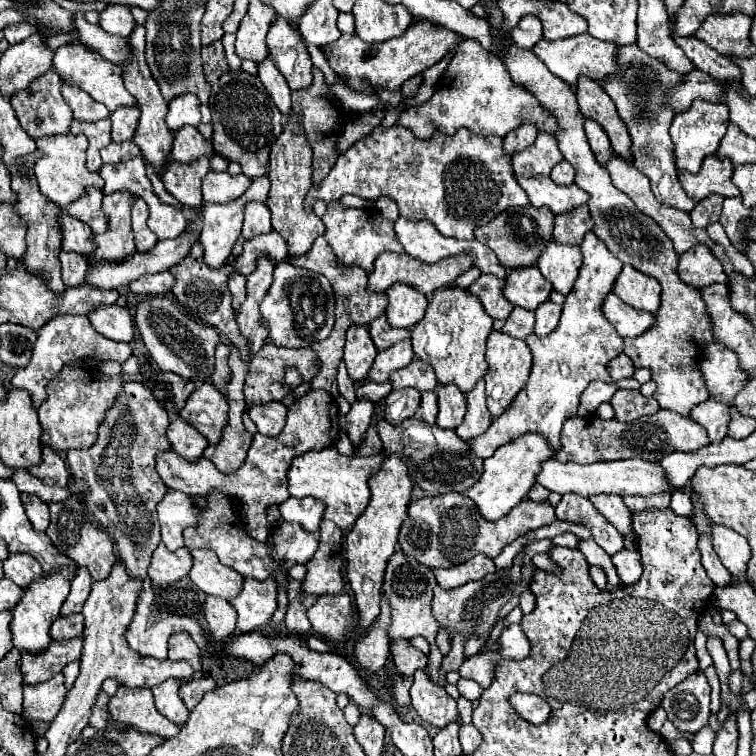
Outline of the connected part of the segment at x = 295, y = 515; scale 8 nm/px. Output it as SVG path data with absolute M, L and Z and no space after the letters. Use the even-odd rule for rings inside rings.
M288 497L284 503L278 505L284 521L300 523L306 531L318 531L318 523L322 521L324 503L314 497Z

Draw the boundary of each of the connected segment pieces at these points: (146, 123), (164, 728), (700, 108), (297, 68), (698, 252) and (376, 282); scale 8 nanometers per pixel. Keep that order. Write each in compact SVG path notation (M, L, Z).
M136 23L132 35L128 37L128 47L130 47L130 55L124 63L120 63L122 67L122 79L126 89L138 99L138 109L140 109L140 121L138 121L138 129L134 135L134 143L140 147L142 155L156 167L156 173L160 173L160 167L168 161L170 149L172 149L172 133L164 123L164 117L168 113L168 103L164 101L164 97L160 95L158 83L152 79L150 69L146 65L146 57L144 57L144 37L146 37L146 27L142 23Z
M120 685L116 695L108 701L108 711L112 719L122 725L130 725L142 733L162 735L166 739L180 731L178 723L164 719L154 704L152 691L148 688L130 688Z
M696 99L688 111L682 111L674 117L672 127L670 127L670 137L676 145L676 167L686 169L690 173L696 173L704 161L704 157L712 155L718 151L718 145L722 137L726 135L728 127L728 107L724 103L708 103Z
M276 15L272 29L268 31L268 51L276 67L288 81L290 89L304 89L312 83L312 61L306 43L298 29L290 21Z
M698 243L692 247L692 251L686 251L680 255L678 263L678 275L684 283L702 289L712 283L728 283L728 275L724 273L722 263L704 247L704 243Z
M382 253L376 263L374 263L374 271L370 273L368 277L368 289L370 291L386 291L392 283L396 281L404 281L416 289L420 289L424 295L430 295L434 289L438 287L444 287L444 285L450 285L454 283L454 279L458 275L462 275L464 271L468 271L472 267L472 257L470 255L456 255L456 257L448 257L448 259L440 259L440 263L420 263L418 259L412 259L412 261L406 261L406 253L404 255L398 255L398 253Z

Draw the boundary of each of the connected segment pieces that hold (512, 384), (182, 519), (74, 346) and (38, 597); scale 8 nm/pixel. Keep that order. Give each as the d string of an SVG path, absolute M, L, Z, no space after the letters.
M492 331L488 335L488 345L486 345L486 361L488 361L488 373L484 375L486 381L486 397L488 397L488 411L492 415L502 415L510 401L516 397L516 393L526 385L528 373L530 373L530 363L532 363L532 351L530 347L514 339L512 335L506 335L502 331Z
M170 489L158 503L158 521L162 527L162 541L170 551L184 547L182 531L196 525L198 507L190 501L190 495Z
M58 315L50 319L46 325L42 325L42 329L38 331L38 341L36 349L32 351L32 359L26 367L18 369L18 373L12 379L12 387L26 389L32 395L34 407L40 407L40 403L46 399L46 383L56 375L56 371L60 371L64 363L80 363L84 357L92 357L96 361L114 359L124 363L130 355L132 347L128 343L116 343L96 333L86 315Z
M56 571L56 575L42 575L42 579L34 579L30 583L30 587L24 589L20 603L12 609L14 619L12 619L10 629L14 635L16 649L38 653L38 651L44 651L48 647L48 643L52 641L50 625L60 615L60 607L70 593L70 583L72 583L74 575L76 575L76 571L72 571L72 575L68 575L68 571L60 571L60 573Z

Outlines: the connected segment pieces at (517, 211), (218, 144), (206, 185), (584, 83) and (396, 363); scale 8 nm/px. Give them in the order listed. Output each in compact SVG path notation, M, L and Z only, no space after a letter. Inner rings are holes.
M512 207L496 215L488 225L478 227L476 239L488 245L500 263L506 269L520 269L520 267L530 267L536 263L536 259L542 255L542 251L550 245L552 241L552 229L554 229L554 219L556 215L548 211L548 207Z
M220 43L202 47L202 59L204 59L206 81L212 85L208 107L212 111L214 153L230 161L238 161L242 165L244 175L252 179L264 175L270 147L282 133L282 115L278 107L272 103L258 75L250 75L246 71L236 71L236 73L230 71L224 55L224 47Z
M208 171L202 179L202 195L208 203L230 203L236 201L248 187L252 179L240 175L230 175L228 171Z
M580 75L576 85L576 99L580 113L588 119L594 119L602 125L602 129L608 133L612 141L612 149L616 155L624 155L624 159L630 159L630 135L626 125L616 113L616 107L608 93L602 89L602 85L594 79L588 79L586 75Z
M402 341L384 351L378 351L376 361L368 373L368 379L374 383L384 383L394 371L406 367L412 361L412 357L414 351L410 349L410 341Z

